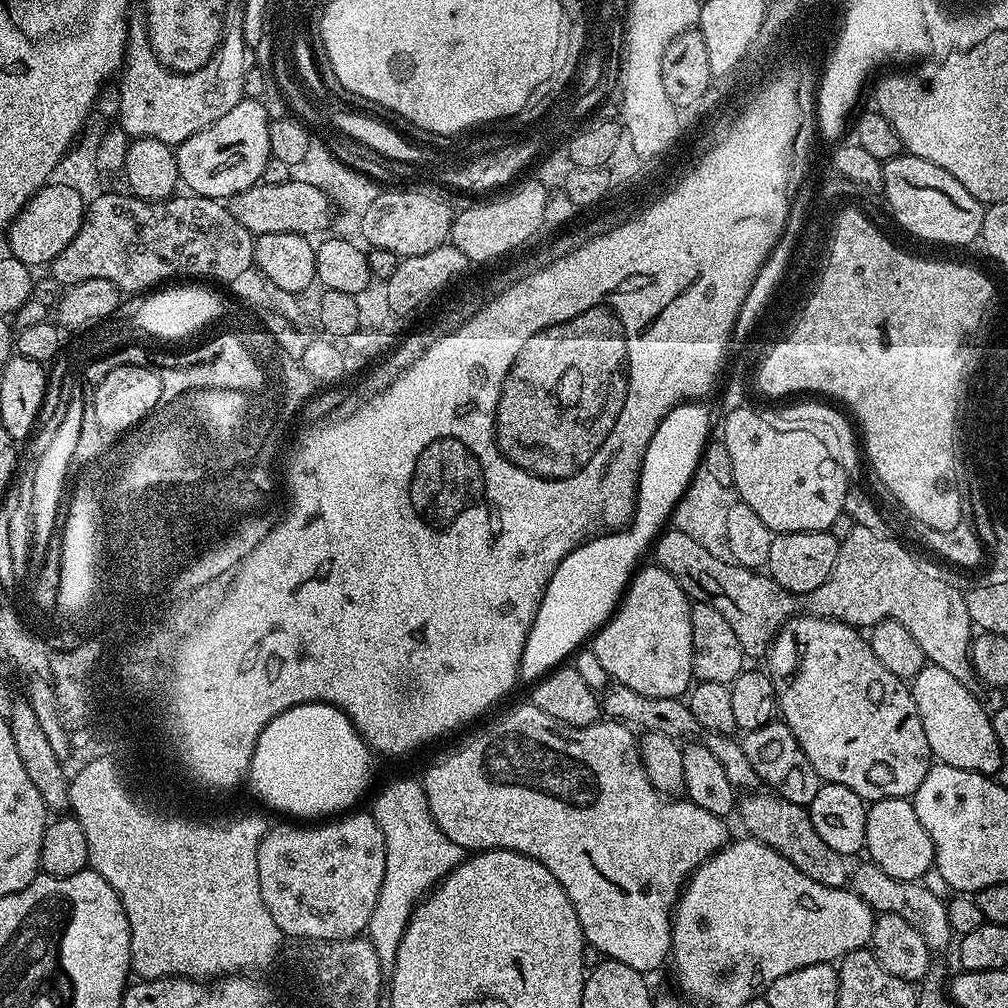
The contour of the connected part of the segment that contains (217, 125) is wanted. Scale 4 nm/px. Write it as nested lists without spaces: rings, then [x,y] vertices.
[[[259,99],[240,100],[238,106],[234,106],[234,110],[230,110],[230,114],[222,114],[222,118],[218,118],[218,122],[214,122],[206,130],[186,138],[186,142],[175,145],[180,184],[188,187],[185,189],[189,193],[224,202],[237,196],[242,190],[261,183],[270,155],[269,123],[264,105]]]

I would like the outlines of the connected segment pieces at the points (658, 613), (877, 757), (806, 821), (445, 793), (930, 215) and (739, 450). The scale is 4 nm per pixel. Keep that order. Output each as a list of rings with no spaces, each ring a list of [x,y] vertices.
[[[649,566],[641,567],[633,575],[614,615],[603,628],[595,633],[590,647],[594,654],[606,666],[609,677],[622,686],[630,686],[630,690],[638,690],[638,694],[646,694],[654,698],[680,698],[689,691],[693,683],[692,675],[692,604],[688,595],[674,582],[666,570]]]
[[[797,614],[793,616],[780,629],[776,639],[772,642],[771,648],[766,653],[766,661],[768,660],[766,671],[774,682],[778,712],[782,717],[783,723],[790,726],[794,738],[798,738],[798,746],[802,746],[806,758],[810,758],[810,766],[814,766],[814,770],[818,770],[821,781],[829,784],[850,786],[850,790],[854,790],[854,794],[858,794],[866,802],[898,798],[899,796],[908,798],[916,793],[922,778],[926,778],[934,757],[930,746],[926,742],[926,730],[922,730],[922,718],[918,718],[918,706],[914,706],[911,687],[905,681],[899,680],[894,674],[890,674],[890,670],[886,670],[886,666],[882,666],[882,662],[878,662],[878,658],[874,658],[874,650],[871,643],[865,637],[863,640],[860,636],[863,635],[857,629],[851,628],[840,620],[829,620],[823,616],[811,614]]]
[[[750,792],[743,795],[736,807],[737,817],[740,816],[745,832],[749,837],[770,846],[782,858],[786,858],[802,874],[814,878],[814,882],[822,882],[831,888],[842,888],[850,880],[850,864],[845,857],[838,854],[838,850],[830,850],[826,842],[818,835],[814,824],[810,821],[807,809],[796,803],[790,803],[775,794]]]
[[[524,702],[524,705],[522,705],[521,708],[514,709],[513,712],[501,722],[501,724],[494,725],[489,732],[482,733],[477,740],[470,741],[465,748],[458,749],[453,756],[446,757],[441,764],[434,765],[433,768],[425,774],[425,776],[422,776],[422,783],[424,785],[424,793],[428,799],[428,805],[430,806],[430,814],[434,818],[434,822],[438,822],[438,826],[442,830],[442,834],[446,834],[446,838],[450,838],[450,842],[454,842],[458,847],[465,850],[505,848],[511,852],[521,852],[530,858],[534,858],[538,862],[542,862],[542,866],[546,866],[546,870],[550,870],[550,874],[554,874],[554,878],[558,878],[558,882],[562,886],[562,890],[566,890],[566,894],[570,898],[570,902],[578,914],[578,922],[582,926],[582,934],[584,935],[585,941],[587,941],[591,947],[593,944],[593,946],[601,952],[599,954],[601,957],[610,960],[617,960],[618,962],[626,962],[626,966],[630,966],[630,970],[638,970],[639,972],[645,974],[651,973],[651,968],[656,968],[663,962],[663,960],[665,963],[665,961],[669,959],[672,950],[672,917],[674,915],[676,902],[680,899],[680,894],[684,891],[684,886],[687,884],[689,876],[691,876],[701,864],[706,863],[707,860],[715,854],[715,852],[719,852],[720,849],[723,848],[725,844],[729,843],[730,840],[730,835],[728,836],[728,828],[724,825],[727,823],[725,823],[721,817],[710,814],[710,810],[702,810],[702,806],[698,806],[693,802],[693,800],[687,798],[669,798],[665,795],[665,793],[660,792],[656,787],[654,787],[654,785],[650,782],[650,778],[646,774],[644,764],[640,761],[637,733],[633,731],[633,729],[629,728],[628,725],[621,724],[611,718],[604,718],[595,724],[586,726],[585,728],[571,728],[562,722],[558,722],[554,718],[550,718],[550,714],[542,714],[542,710],[538,710],[530,702]]]
[[[901,154],[883,161],[882,195],[888,199],[892,216],[912,236],[932,244],[968,244],[979,237],[985,205],[980,203],[954,174],[926,158]]]
[[[750,406],[740,407],[723,417],[724,433],[722,439],[730,454],[734,469],[732,488],[739,499],[774,534],[781,532],[822,532],[831,529],[832,523],[843,513],[843,499],[850,487],[850,479],[838,461],[830,456],[826,446],[811,434],[800,430],[786,430],[771,420],[763,420]]]

